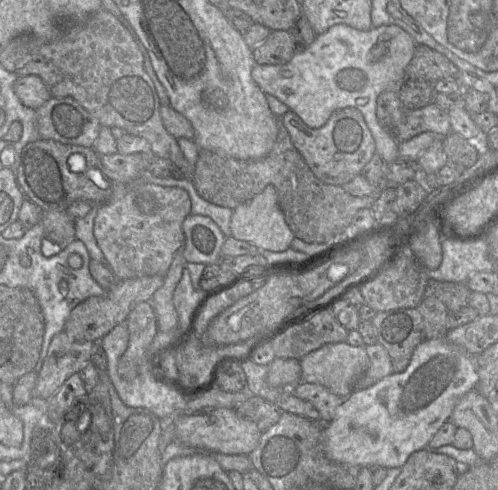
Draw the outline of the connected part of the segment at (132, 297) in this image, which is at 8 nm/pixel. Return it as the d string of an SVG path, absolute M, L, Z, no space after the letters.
M160 275L118 280L112 290L103 296L93 296L79 303L69 314L63 331L71 341L96 342L124 322L131 309L140 302L149 302L153 294L163 285L164 277Z

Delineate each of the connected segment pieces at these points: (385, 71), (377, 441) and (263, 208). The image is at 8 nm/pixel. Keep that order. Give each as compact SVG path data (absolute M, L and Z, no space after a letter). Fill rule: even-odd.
M336 24L317 35L307 48L297 50L285 64L255 64L251 76L265 94L279 99L312 129L322 127L334 111L356 108L374 138L376 153L390 164L398 160L399 143L378 121L376 100L384 91L398 92L407 79L406 69L416 46L414 39L396 25L360 31L345 24Z
M436 338L420 343L411 356L407 368L394 372L366 389L354 389L335 409L333 419L323 423L322 449L332 461L358 466L382 466L401 468L408 457L427 448L429 441L441 426L447 422L457 402L468 392L476 389L479 376L474 357L461 347Z
M267 185L265 189L233 209L230 222L230 236L254 245L258 249L281 252L290 247L295 237L285 222L284 215L277 202L277 191L273 185Z

